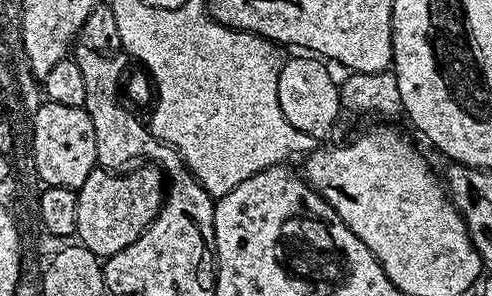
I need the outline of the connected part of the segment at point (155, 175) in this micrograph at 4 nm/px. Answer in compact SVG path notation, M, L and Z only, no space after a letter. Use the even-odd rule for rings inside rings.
M151 162L132 167L122 174L97 166L77 191L75 236L78 243L97 257L106 258L125 250L125 246L133 246L133 242L137 242L155 221L163 205L165 177L162 168Z

